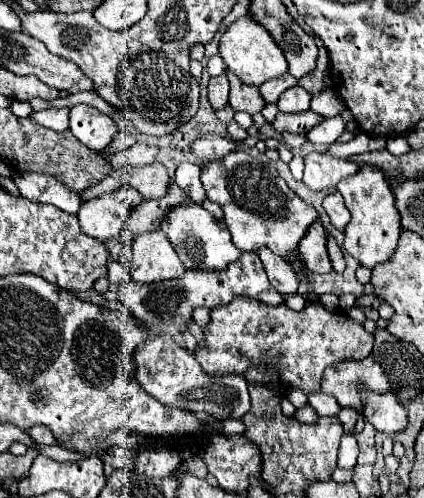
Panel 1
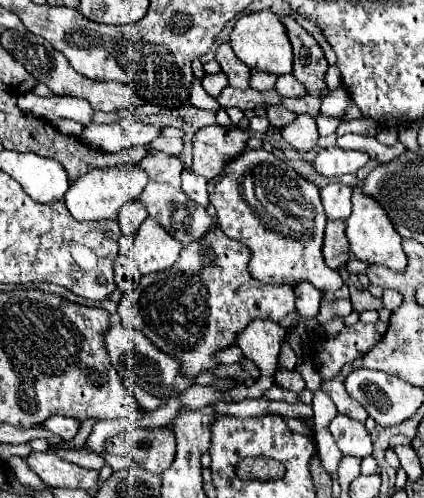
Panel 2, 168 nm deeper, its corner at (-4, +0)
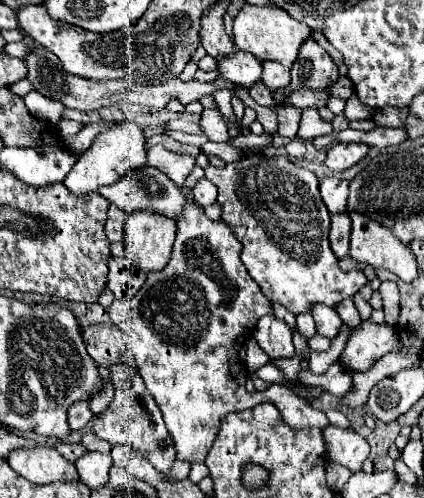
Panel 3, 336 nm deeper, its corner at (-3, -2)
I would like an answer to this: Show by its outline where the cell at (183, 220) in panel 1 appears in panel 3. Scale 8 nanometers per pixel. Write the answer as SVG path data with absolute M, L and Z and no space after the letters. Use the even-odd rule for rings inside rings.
M147 164L143 168L129 168L117 182L113 182L109 186L101 186L99 194L103 194L103 198L107 198L111 204L119 206L125 212L153 210L153 212L161 212L161 214L177 220L179 212L183 210L183 194L175 186L175 182L171 178L167 178L161 170L147 166Z

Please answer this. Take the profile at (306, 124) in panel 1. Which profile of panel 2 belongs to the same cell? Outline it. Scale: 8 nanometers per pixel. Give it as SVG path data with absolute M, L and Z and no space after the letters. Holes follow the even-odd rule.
M268 106L266 110L268 110L268 120L270 120L270 124L272 124L276 130L280 130L280 128L284 128L286 124L290 124L290 122L296 120L296 114L290 112L290 110L286 110L284 106Z

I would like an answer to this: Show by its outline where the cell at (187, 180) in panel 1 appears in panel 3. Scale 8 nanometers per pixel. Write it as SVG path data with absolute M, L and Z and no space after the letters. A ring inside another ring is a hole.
M201 178L195 184L193 194L195 194L195 202L199 206L203 206L203 208L209 206L209 204L213 204L213 202L217 202L217 186L213 182L209 182L207 178Z

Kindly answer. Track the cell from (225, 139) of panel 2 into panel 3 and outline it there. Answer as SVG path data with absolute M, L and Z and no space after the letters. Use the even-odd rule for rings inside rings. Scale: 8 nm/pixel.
M193 168L181 188L181 194L185 196L187 202L177 220L177 238L175 238L173 254L167 266L159 272L151 272L147 276L147 282L137 294L127 296L123 300L115 300L107 310L111 322L127 336L129 348L135 354L135 362L145 382L145 388L155 398L163 414L163 420L167 424L167 430L171 432L175 440L177 458L187 460L191 464L205 460L219 432L221 418L225 414L253 408L261 402L275 400L275 396L277 396L275 404L283 408L283 416L295 428L301 428L303 424L313 424L319 428L329 426L325 412L313 408L303 398L299 398L293 390L285 388L283 384L277 384L277 394L271 394L271 396L269 396L269 390L255 392L255 394L247 392L245 388L247 366L239 360L239 350L243 342L251 336L251 332L255 330L259 316L265 316L267 312L271 312L271 304L263 296L255 280L243 268L243 262L239 260L241 244L231 232L231 228L223 222L215 222L207 218L205 210L195 204L191 194L199 178L203 178L203 168Z

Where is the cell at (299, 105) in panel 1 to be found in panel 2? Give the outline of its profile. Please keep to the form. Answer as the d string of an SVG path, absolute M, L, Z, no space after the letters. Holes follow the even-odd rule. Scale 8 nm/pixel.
M284 74L284 76L278 76L276 80L276 90L280 96L284 98L302 98L308 94L308 90L292 76L292 74Z

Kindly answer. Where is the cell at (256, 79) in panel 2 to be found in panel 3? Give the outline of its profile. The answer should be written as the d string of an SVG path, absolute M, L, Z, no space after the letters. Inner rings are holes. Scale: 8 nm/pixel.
M235 50L231 56L223 56L217 64L219 78L225 78L235 84L243 84L249 88L257 80L261 80L261 60L251 56L249 52Z

